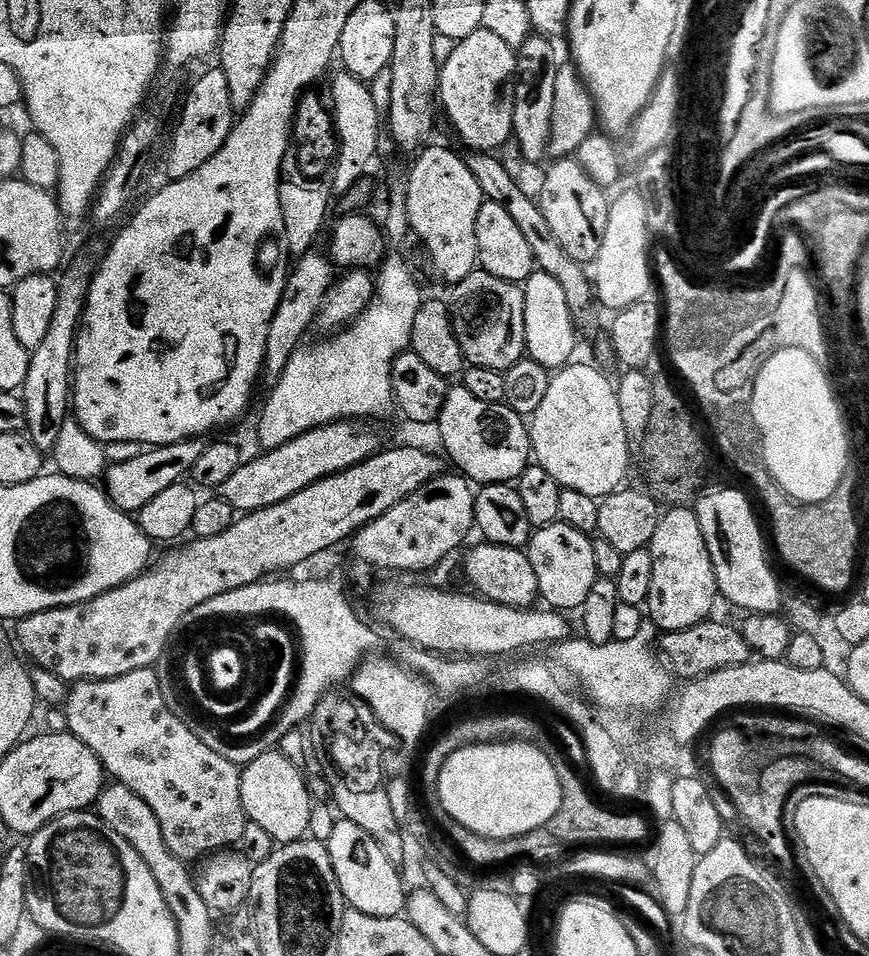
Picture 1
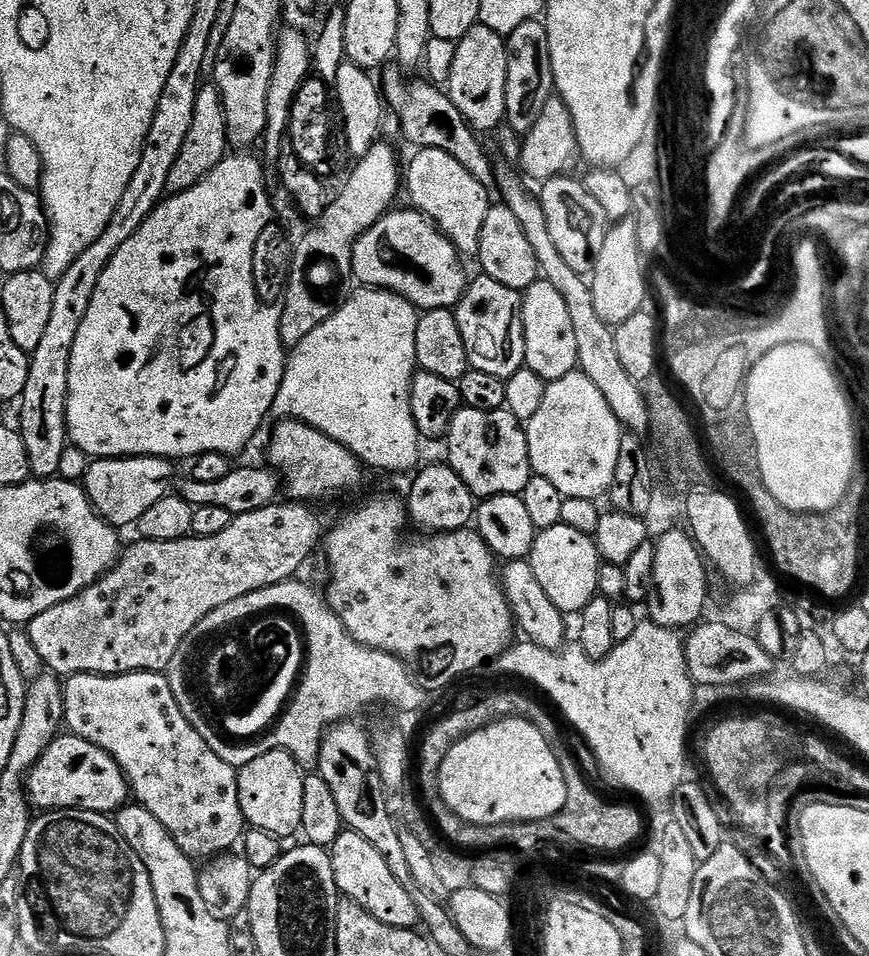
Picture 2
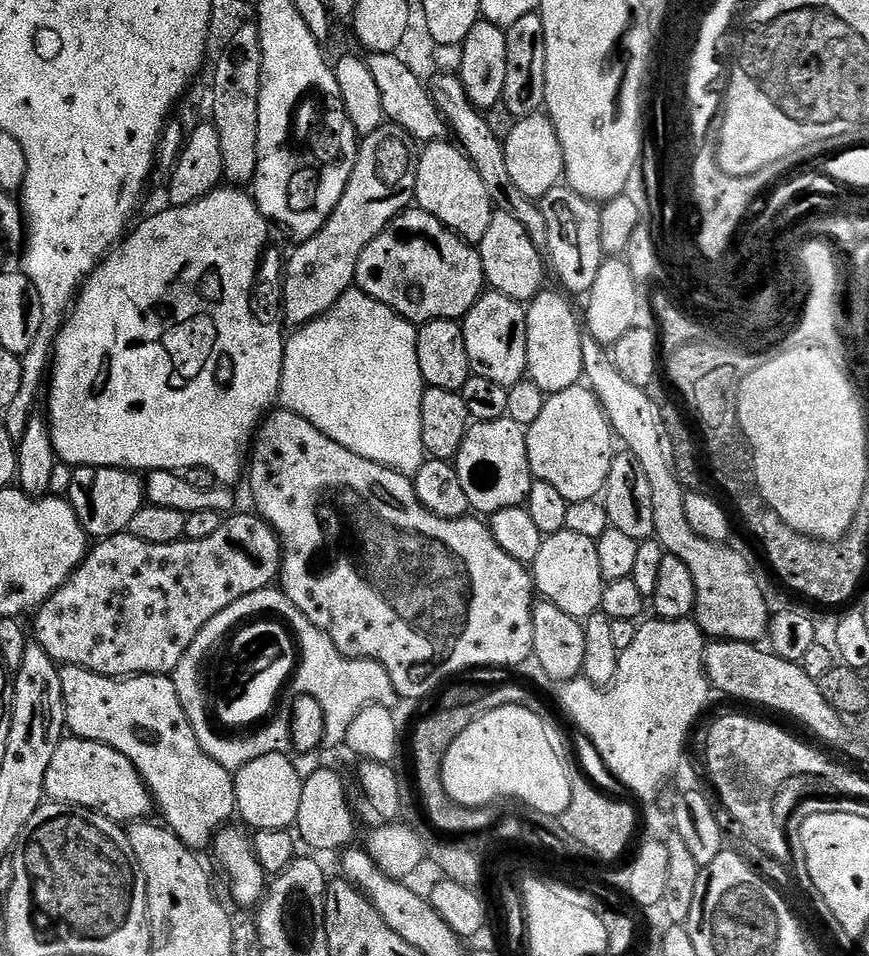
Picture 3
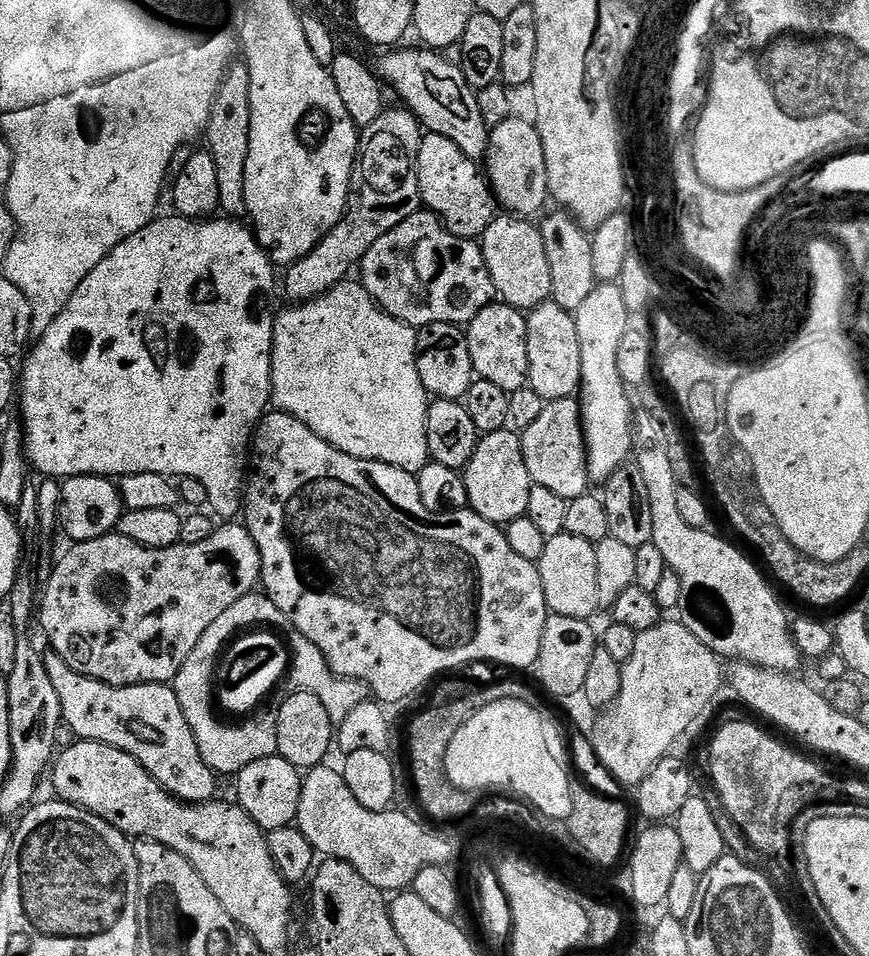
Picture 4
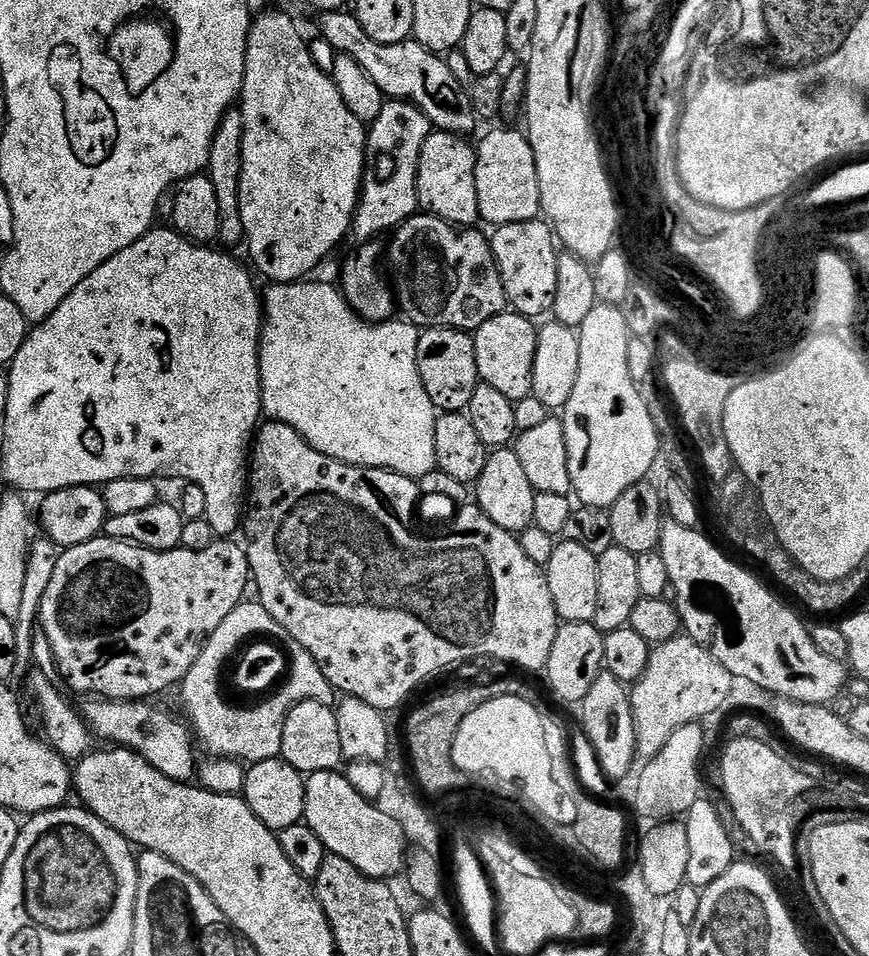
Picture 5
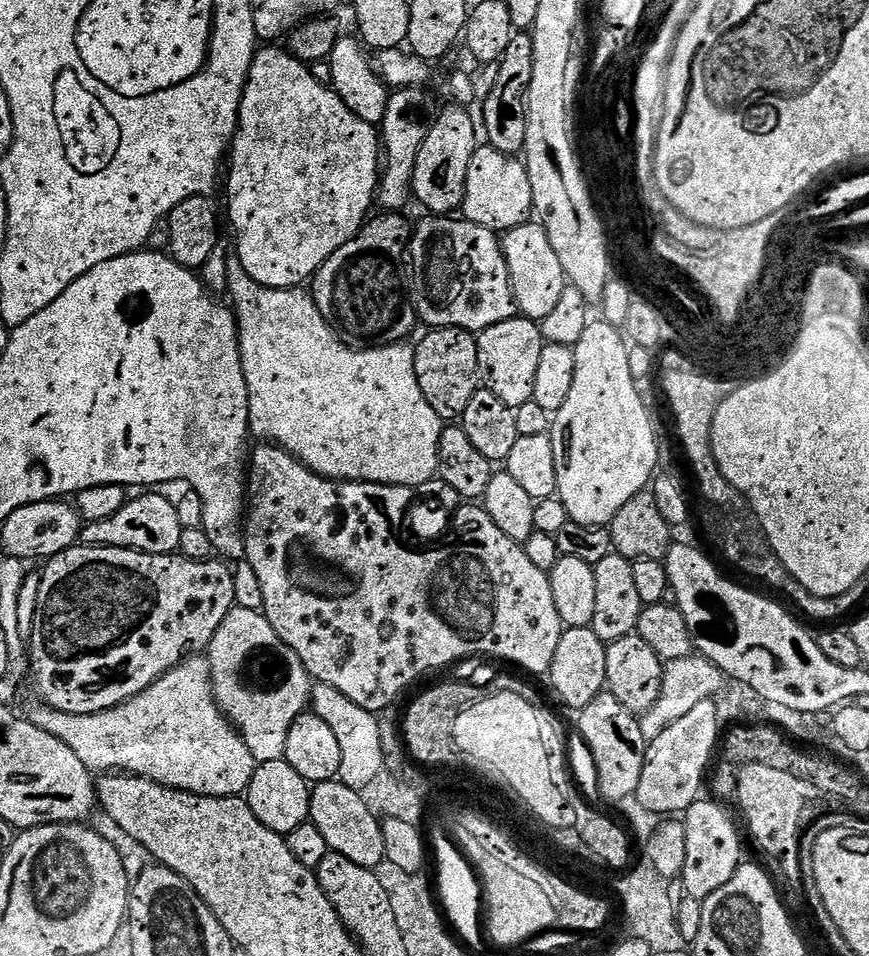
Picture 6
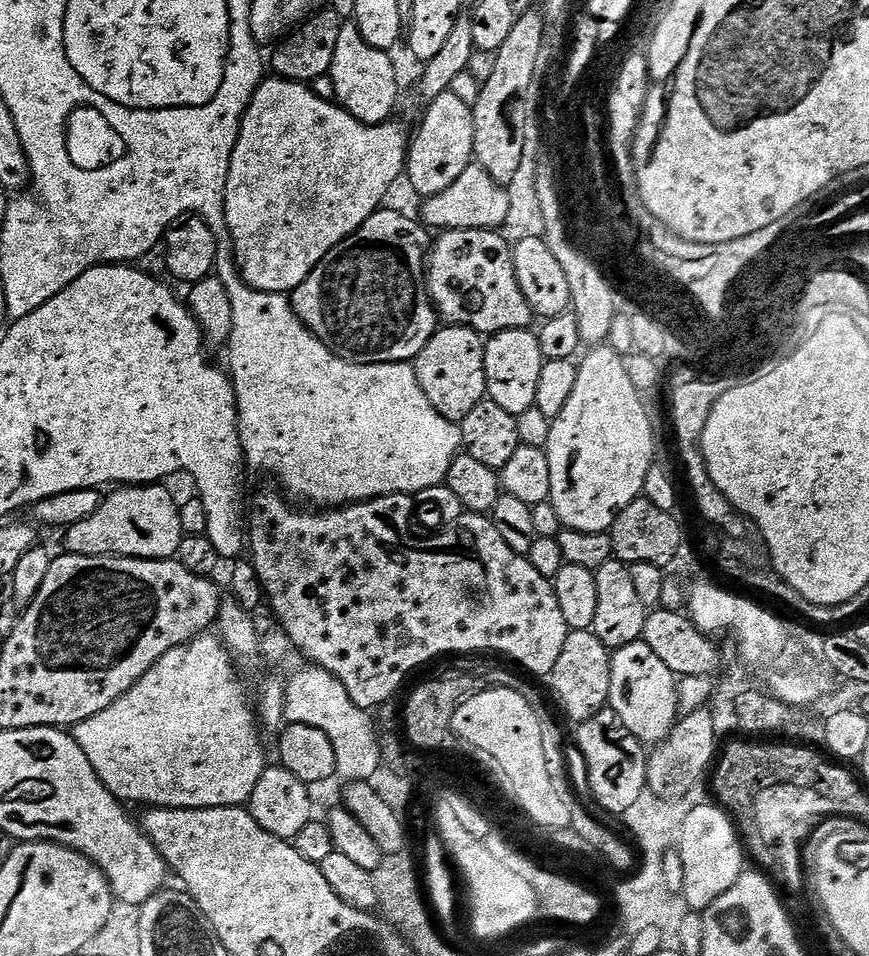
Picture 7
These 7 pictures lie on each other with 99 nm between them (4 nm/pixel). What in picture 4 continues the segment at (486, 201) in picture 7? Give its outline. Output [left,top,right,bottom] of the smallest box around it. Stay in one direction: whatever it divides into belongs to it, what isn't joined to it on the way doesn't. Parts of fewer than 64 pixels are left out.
[486,114,550,218]

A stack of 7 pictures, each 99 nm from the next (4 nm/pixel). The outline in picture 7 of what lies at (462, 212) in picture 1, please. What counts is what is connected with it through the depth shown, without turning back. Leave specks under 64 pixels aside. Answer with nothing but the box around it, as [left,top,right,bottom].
[406,91,474,198]

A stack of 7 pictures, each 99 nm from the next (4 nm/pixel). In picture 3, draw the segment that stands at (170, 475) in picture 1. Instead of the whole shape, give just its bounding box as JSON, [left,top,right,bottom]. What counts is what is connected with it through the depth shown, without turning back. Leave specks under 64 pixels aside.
[66,468,146,538]

